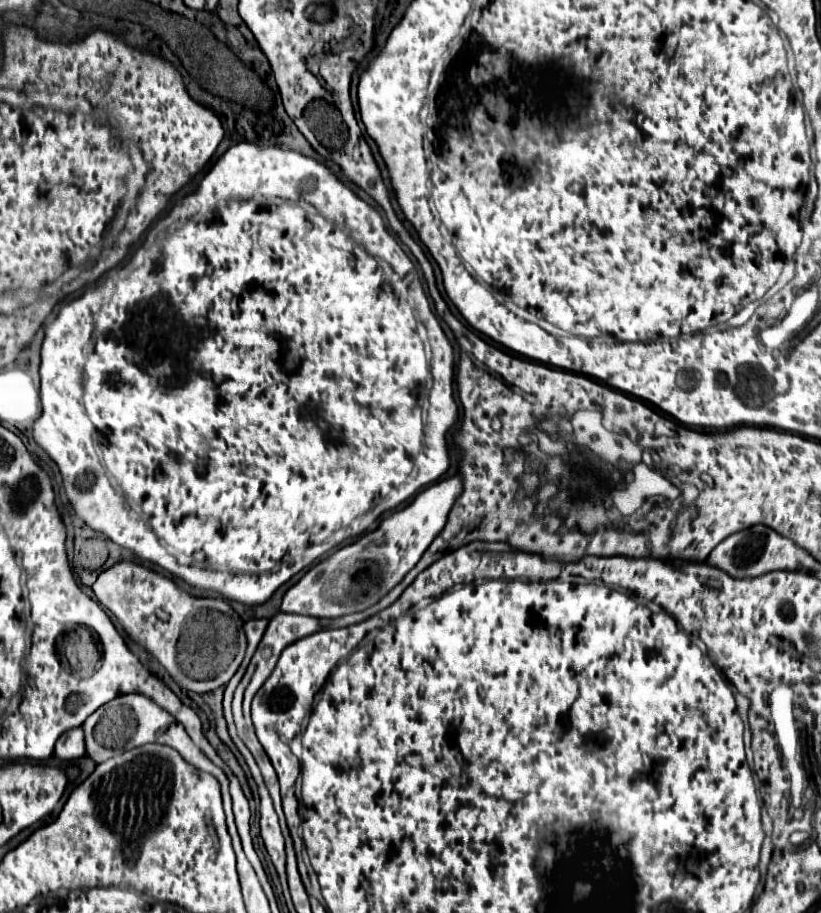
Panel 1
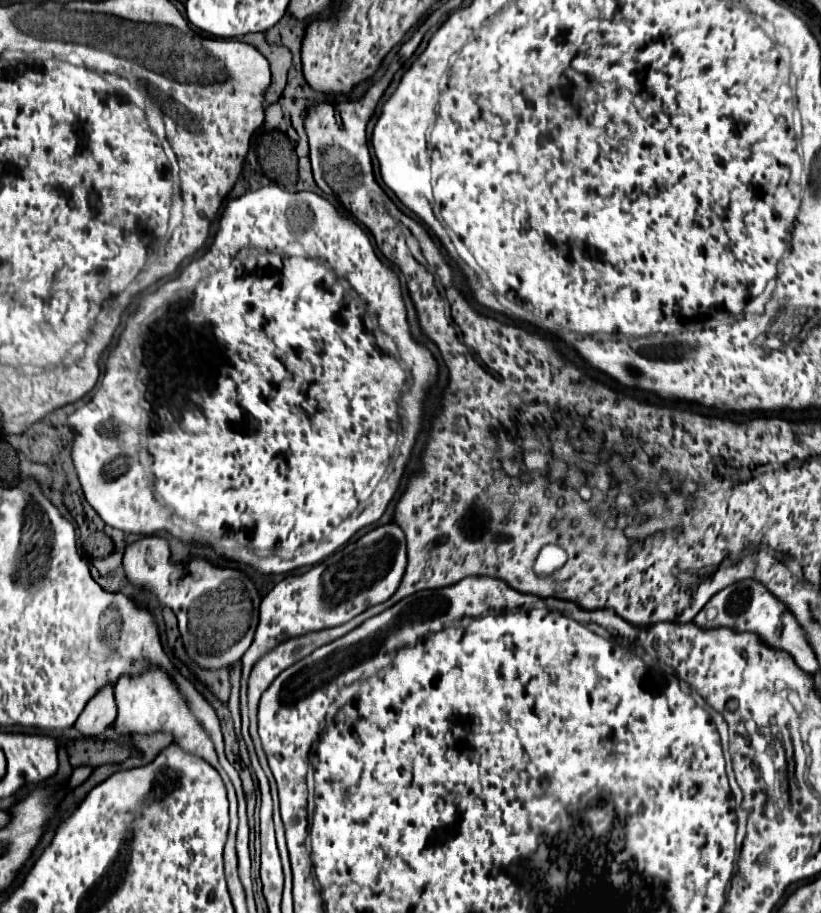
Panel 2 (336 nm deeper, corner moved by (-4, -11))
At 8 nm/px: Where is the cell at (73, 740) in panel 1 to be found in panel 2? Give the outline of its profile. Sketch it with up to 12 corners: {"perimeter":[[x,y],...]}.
{"perimeter":[[113,686],[95,694],[75,728],[99,736],[115,722]]}

